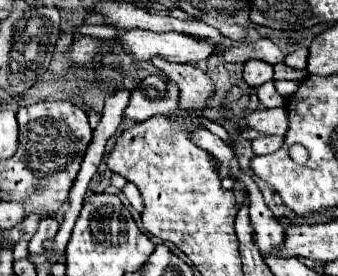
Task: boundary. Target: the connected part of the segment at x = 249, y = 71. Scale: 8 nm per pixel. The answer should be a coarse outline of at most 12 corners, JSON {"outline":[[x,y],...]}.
{"outline":[[247,61],[243,81],[259,87],[273,79],[273,67],[263,61]]}

